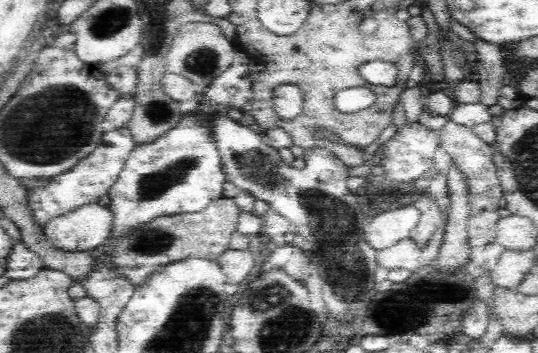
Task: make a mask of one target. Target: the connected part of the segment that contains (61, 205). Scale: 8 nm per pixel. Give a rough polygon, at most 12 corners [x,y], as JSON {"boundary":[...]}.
{"boundary":[[129,128],[107,132],[93,154],[29,192],[35,220],[97,204],[131,156]]}

